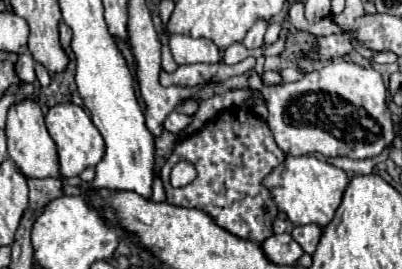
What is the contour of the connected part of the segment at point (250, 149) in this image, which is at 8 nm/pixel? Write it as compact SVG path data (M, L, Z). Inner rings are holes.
M231 107L227 111L217 113L205 123L201 131L185 137L173 149L171 157L161 167L161 181L165 187L167 203L205 211L219 227L223 227L231 235L261 243L263 239L273 235L271 221L277 217L273 197L261 181L283 161L285 153L273 141L267 123L259 119L251 109ZM181 159L195 165L197 177L193 183L173 189L169 183L169 173L173 165Z

